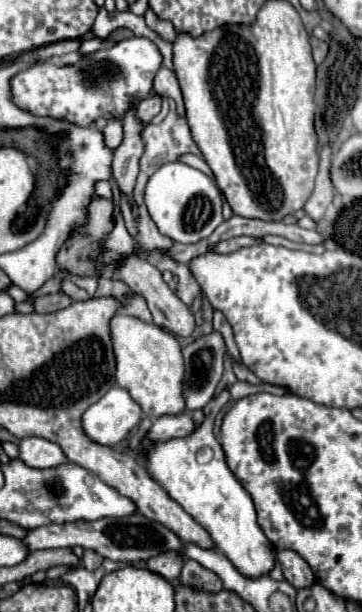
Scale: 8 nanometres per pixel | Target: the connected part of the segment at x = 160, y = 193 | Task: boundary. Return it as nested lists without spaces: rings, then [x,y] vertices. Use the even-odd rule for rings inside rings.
[[[181,162],[163,164],[145,186],[145,206],[151,220],[157,224],[163,236],[169,236],[173,242],[193,244],[209,236],[217,224],[221,224],[221,194],[217,186],[201,170],[195,170]]]

